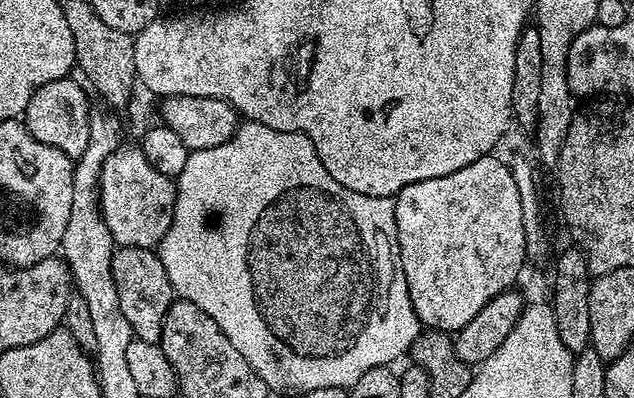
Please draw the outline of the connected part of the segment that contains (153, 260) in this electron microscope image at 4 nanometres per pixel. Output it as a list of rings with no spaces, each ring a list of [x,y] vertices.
[[[120,246],[113,259],[113,279],[117,285],[121,311],[129,321],[134,338],[146,343],[159,343],[163,337],[163,322],[177,296],[165,265],[161,265],[158,250]]]

